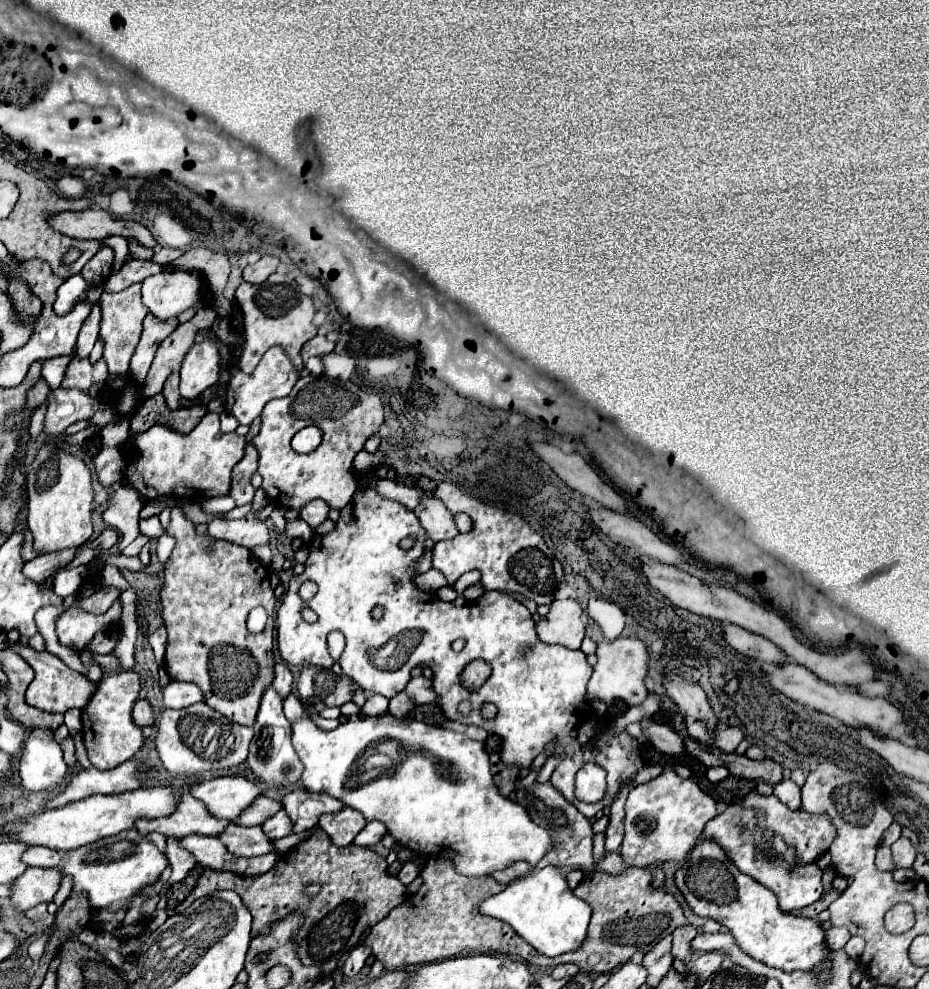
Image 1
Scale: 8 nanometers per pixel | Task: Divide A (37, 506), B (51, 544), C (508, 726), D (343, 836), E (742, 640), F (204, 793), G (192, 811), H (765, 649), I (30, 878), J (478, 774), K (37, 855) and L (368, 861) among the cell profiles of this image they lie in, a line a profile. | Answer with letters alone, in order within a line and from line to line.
A B
C
D
E H
F
G
I
J
K
L

